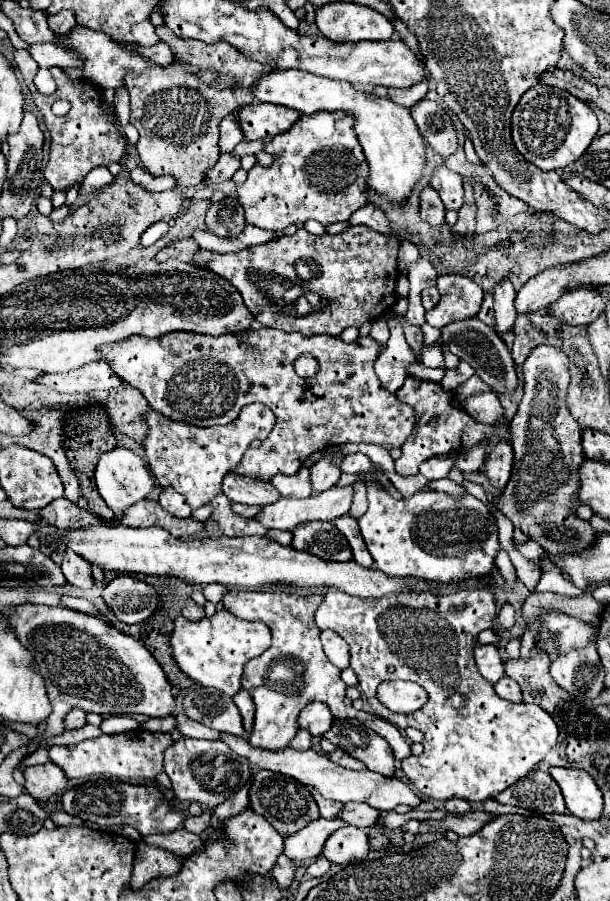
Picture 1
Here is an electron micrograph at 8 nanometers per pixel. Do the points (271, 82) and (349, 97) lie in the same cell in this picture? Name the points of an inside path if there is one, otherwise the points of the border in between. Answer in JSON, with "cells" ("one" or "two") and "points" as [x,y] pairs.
{"cells":"one","points":[[306,90]]}

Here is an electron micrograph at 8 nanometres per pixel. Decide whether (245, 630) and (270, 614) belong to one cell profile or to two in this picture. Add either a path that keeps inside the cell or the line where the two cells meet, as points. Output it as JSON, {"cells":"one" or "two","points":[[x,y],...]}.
{"cells":"two","points":[[225,608],[240,619],[262,621],[271,631],[270,648],[266,649],[259,657],[250,659],[245,664],[241,678],[241,688]]}

